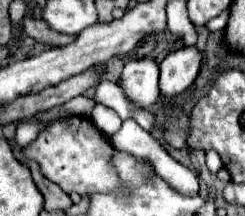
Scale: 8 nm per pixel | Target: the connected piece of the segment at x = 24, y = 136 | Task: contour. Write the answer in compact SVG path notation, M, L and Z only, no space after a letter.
M38 122L38 124L18 124L18 128L16 128L16 144L20 144L22 148L30 142L30 140L34 140L34 136L38 134L38 130L44 126L46 122Z

